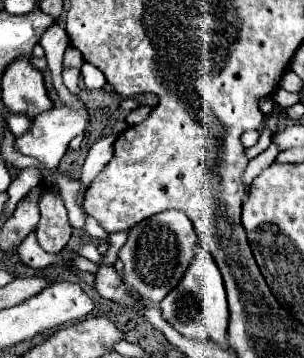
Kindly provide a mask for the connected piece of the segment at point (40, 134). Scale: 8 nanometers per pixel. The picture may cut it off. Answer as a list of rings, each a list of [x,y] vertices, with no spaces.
[[[80,102],[78,108],[70,108],[70,106],[62,106],[62,108],[56,108],[56,110],[50,110],[50,112],[44,112],[44,114],[38,114],[34,120],[32,120],[32,126],[30,130],[16,138],[16,150],[20,150],[22,154],[26,156],[32,156],[36,160],[40,160],[46,168],[48,168],[48,176],[46,176],[46,186],[50,188],[50,192],[54,192],[56,196],[60,196],[60,188],[58,184],[52,180],[52,174],[58,172],[58,164],[70,144],[72,138],[84,134],[84,128],[88,126],[88,120],[90,120],[90,114],[86,110],[86,106]]]

